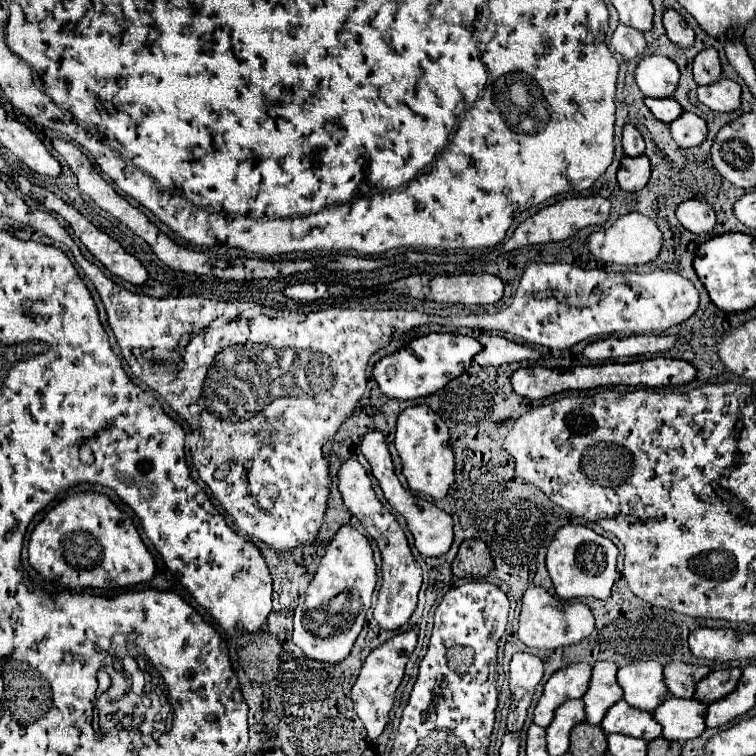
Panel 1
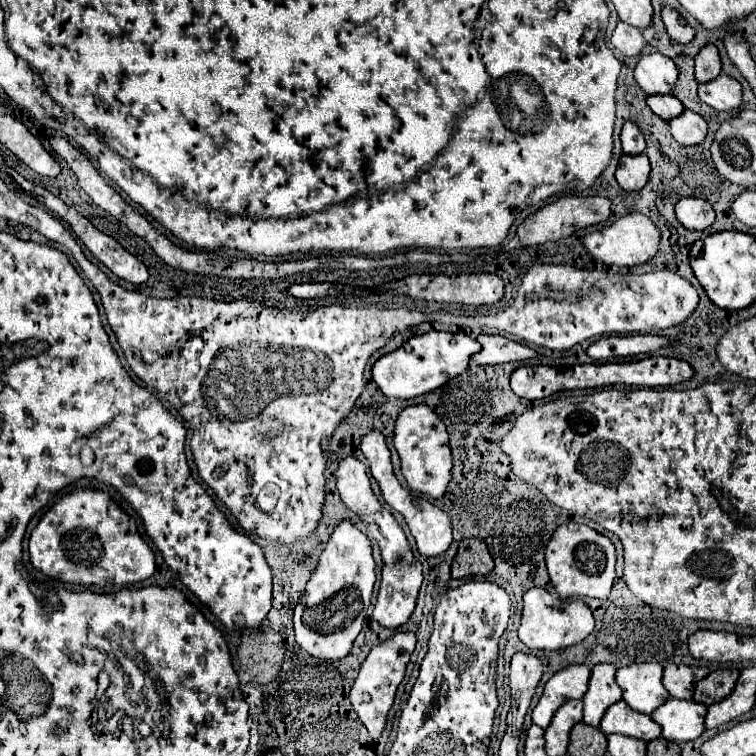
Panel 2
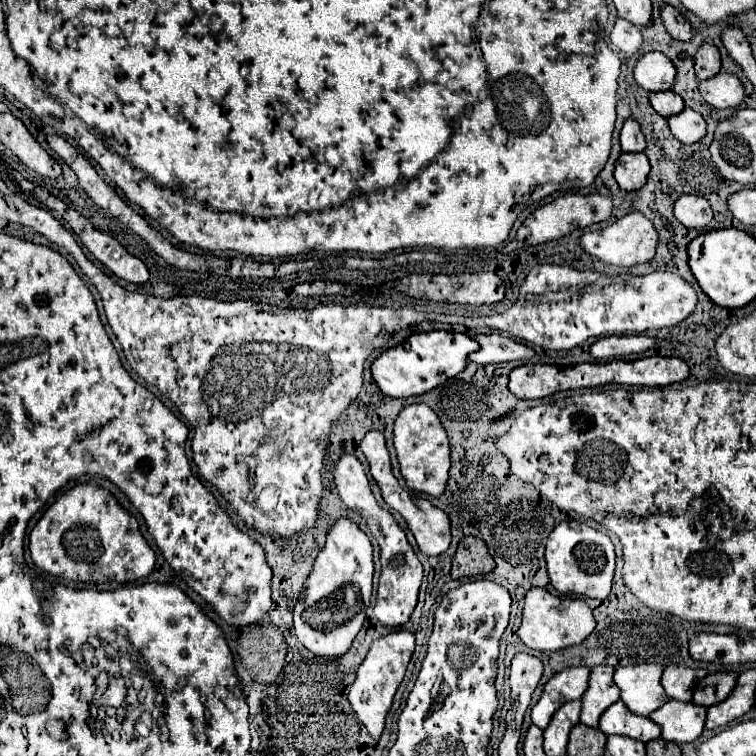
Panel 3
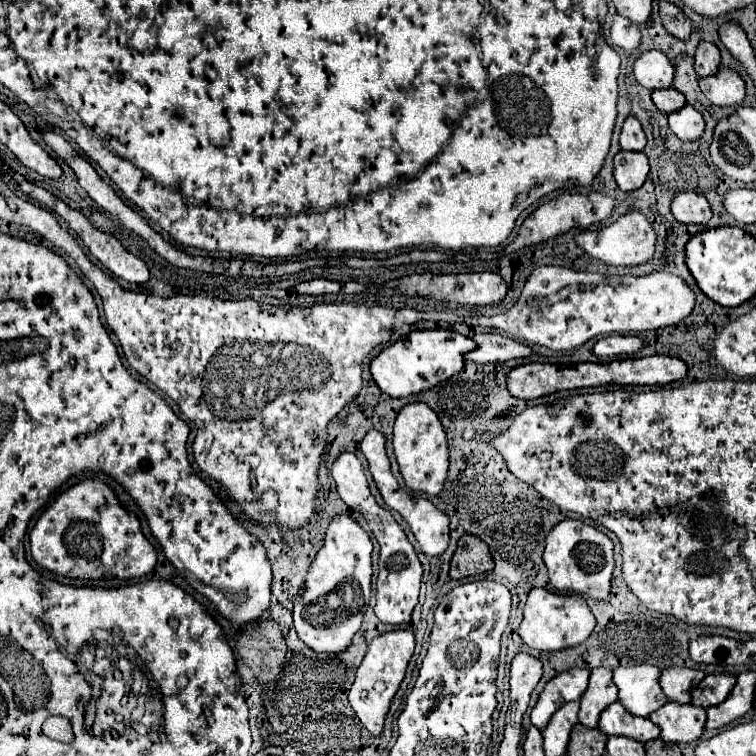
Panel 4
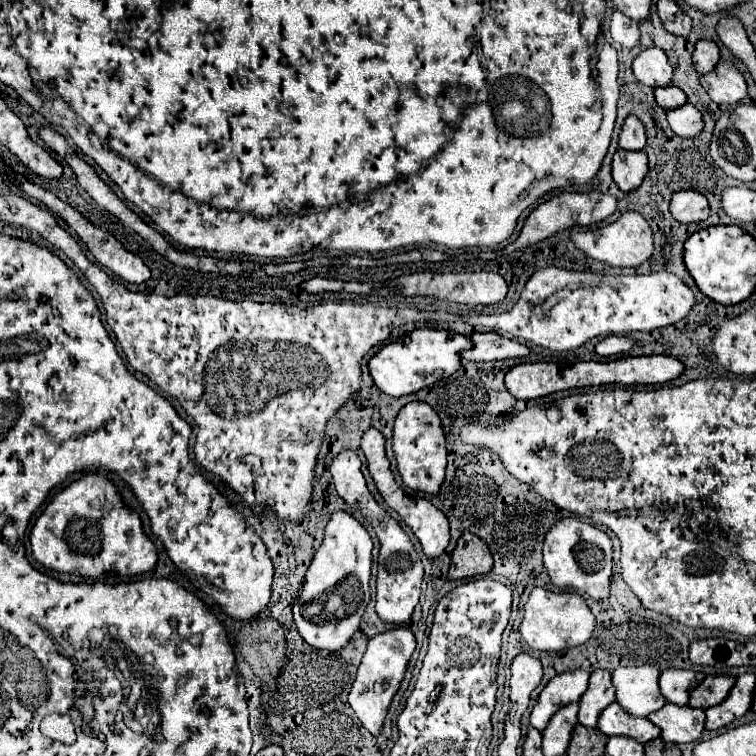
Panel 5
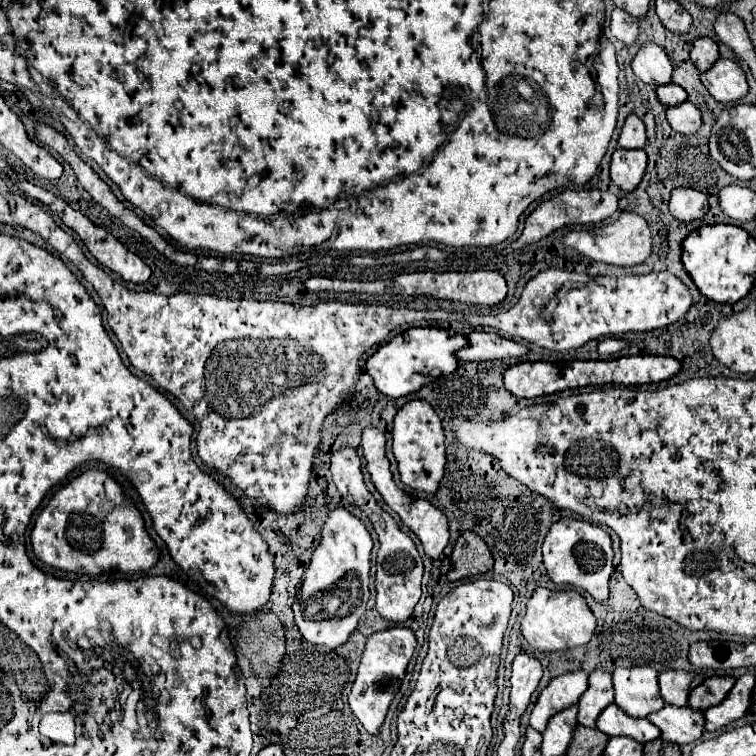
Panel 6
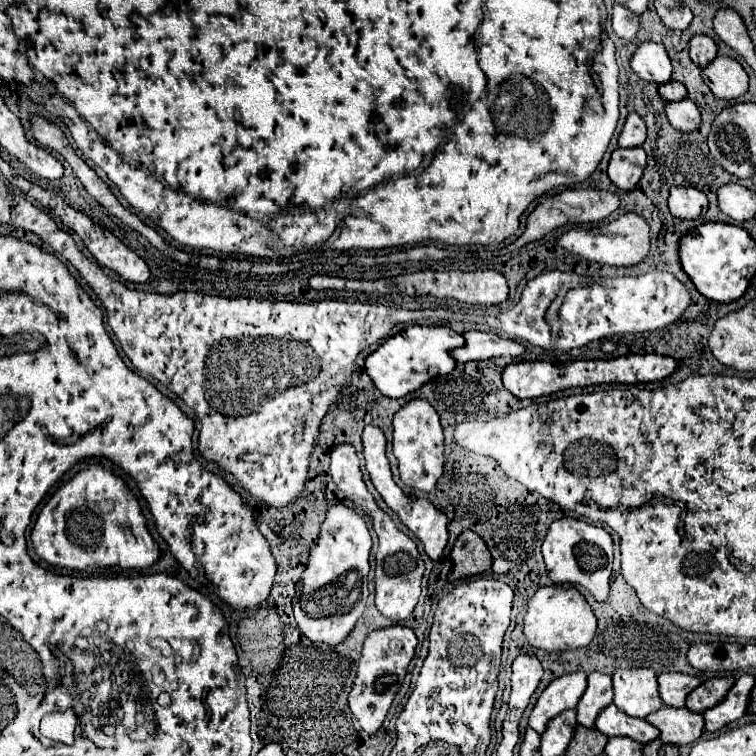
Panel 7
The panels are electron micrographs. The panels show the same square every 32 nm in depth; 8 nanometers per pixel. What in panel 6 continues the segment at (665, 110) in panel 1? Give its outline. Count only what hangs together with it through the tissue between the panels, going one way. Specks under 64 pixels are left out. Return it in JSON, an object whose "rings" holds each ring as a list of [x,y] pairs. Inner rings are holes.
{"rings":[[[674,82],[666,84],[666,86],[658,86],[658,100],[664,106],[674,106],[676,102],[684,102],[686,100],[686,90]]]}

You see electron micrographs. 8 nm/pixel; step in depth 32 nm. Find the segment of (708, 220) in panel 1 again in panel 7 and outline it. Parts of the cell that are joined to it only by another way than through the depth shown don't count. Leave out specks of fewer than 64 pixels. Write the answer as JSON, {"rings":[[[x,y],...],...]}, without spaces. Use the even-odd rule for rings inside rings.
{"rings":[[[674,186],[668,196],[668,208],[672,216],[690,220],[690,218],[702,216],[708,210],[708,198],[704,192],[696,188],[692,190],[688,186]]]}

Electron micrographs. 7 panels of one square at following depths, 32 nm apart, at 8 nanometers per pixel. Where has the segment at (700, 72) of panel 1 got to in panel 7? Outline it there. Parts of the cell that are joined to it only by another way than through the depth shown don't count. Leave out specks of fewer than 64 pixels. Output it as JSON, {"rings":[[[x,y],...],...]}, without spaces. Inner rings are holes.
{"rings":[[[694,34],[690,38],[690,58],[698,64],[698,66],[706,66],[706,62],[710,62],[712,58],[716,58],[718,52],[716,52],[716,44],[710,36],[704,36],[704,34]]]}

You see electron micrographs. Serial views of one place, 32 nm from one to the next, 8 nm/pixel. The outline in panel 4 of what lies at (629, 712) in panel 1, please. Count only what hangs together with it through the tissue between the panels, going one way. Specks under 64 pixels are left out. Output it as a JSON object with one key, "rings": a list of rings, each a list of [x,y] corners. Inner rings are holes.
{"rings":[[[620,702],[610,704],[598,720],[598,730],[602,730],[606,736],[628,736],[638,742],[648,742],[660,736],[658,726],[650,722],[648,718],[632,716]]]}

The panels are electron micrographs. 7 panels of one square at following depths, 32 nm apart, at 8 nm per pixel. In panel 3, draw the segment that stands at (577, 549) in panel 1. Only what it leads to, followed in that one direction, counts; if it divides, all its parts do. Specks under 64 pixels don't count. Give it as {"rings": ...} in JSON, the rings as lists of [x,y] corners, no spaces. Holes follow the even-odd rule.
{"rings":[[[566,520],[550,532],[544,560],[548,566],[550,584],[560,594],[564,596],[580,594],[580,596],[598,598],[598,600],[608,598],[612,576],[614,576],[614,544],[606,534],[590,528],[588,524]]]}

